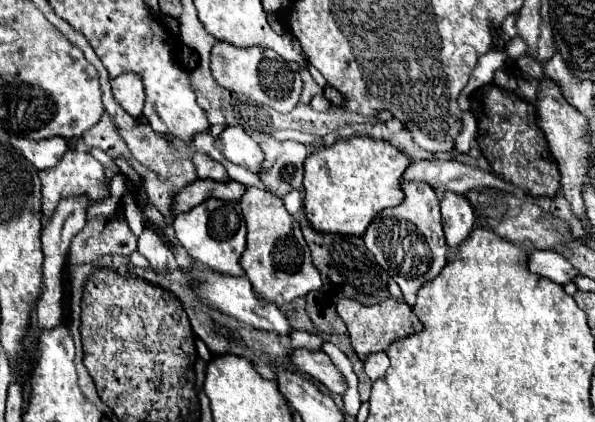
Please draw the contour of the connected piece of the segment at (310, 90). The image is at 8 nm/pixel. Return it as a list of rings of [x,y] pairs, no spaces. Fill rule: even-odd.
[[[300,69],[300,75],[302,75],[302,81],[304,81],[302,103],[310,103],[310,99],[312,99],[316,93],[322,93],[322,87],[310,77],[310,73],[308,73],[306,69]]]

